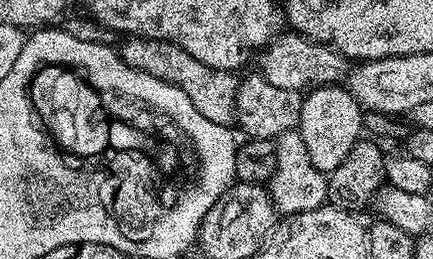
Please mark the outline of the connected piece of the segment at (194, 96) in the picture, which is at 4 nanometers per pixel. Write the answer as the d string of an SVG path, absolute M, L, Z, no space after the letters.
M128 37L118 45L120 58L133 65L136 69L146 71L166 83L174 83L186 93L190 103L198 107L206 119L214 119L214 123L231 126L236 119L236 87L238 77L235 72L227 69L206 67L206 63L198 63L194 55L190 55L182 47L162 39L149 37Z

